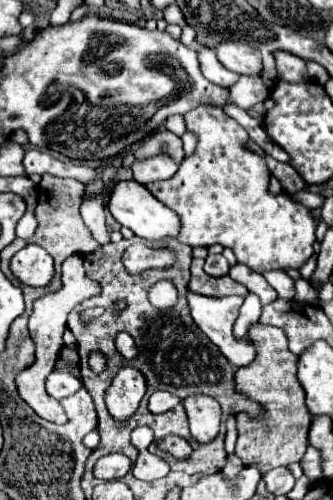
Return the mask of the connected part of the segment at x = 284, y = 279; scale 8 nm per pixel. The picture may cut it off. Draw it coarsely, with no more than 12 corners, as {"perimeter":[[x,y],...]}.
{"perimeter":[[284,270],[266,272],[266,282],[284,300],[294,298],[294,280]]}

